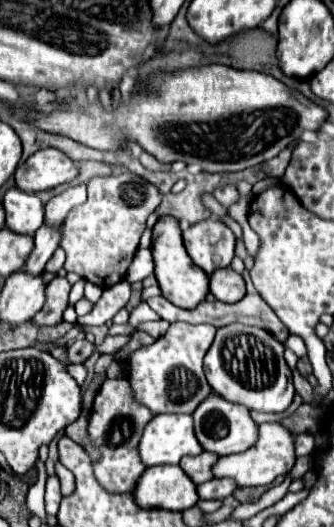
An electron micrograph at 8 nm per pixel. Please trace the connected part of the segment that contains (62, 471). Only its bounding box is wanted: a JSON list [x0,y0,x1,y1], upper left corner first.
[55,463,75,495]

